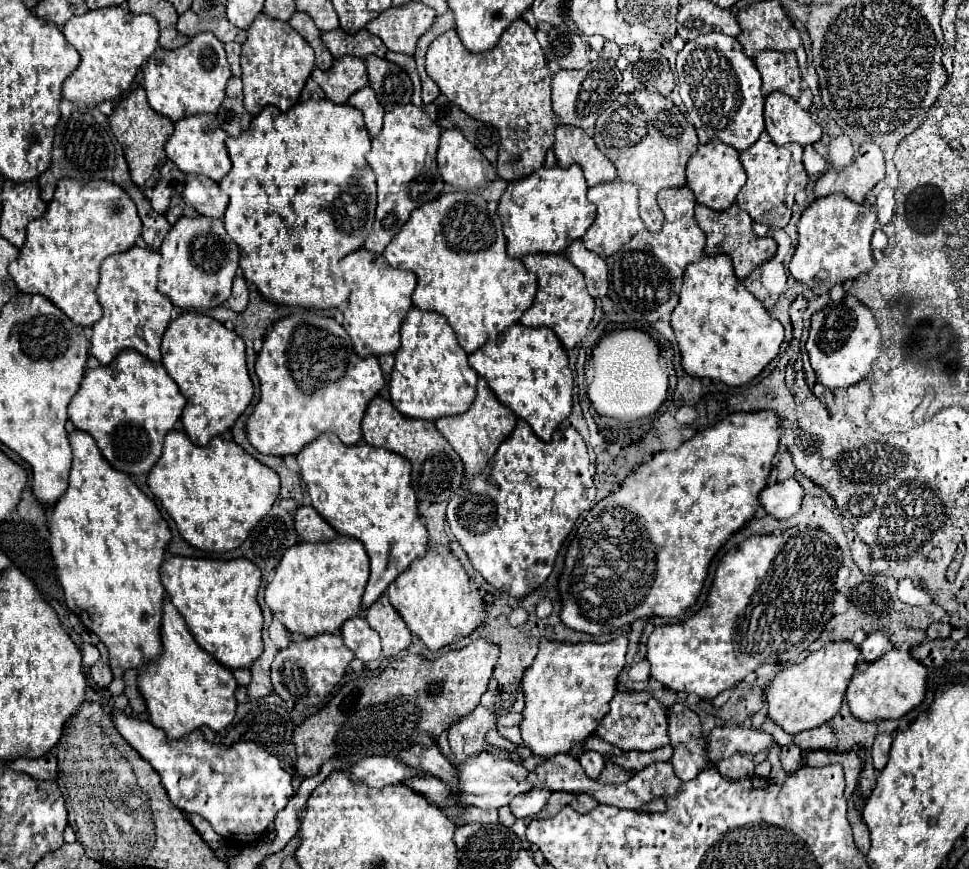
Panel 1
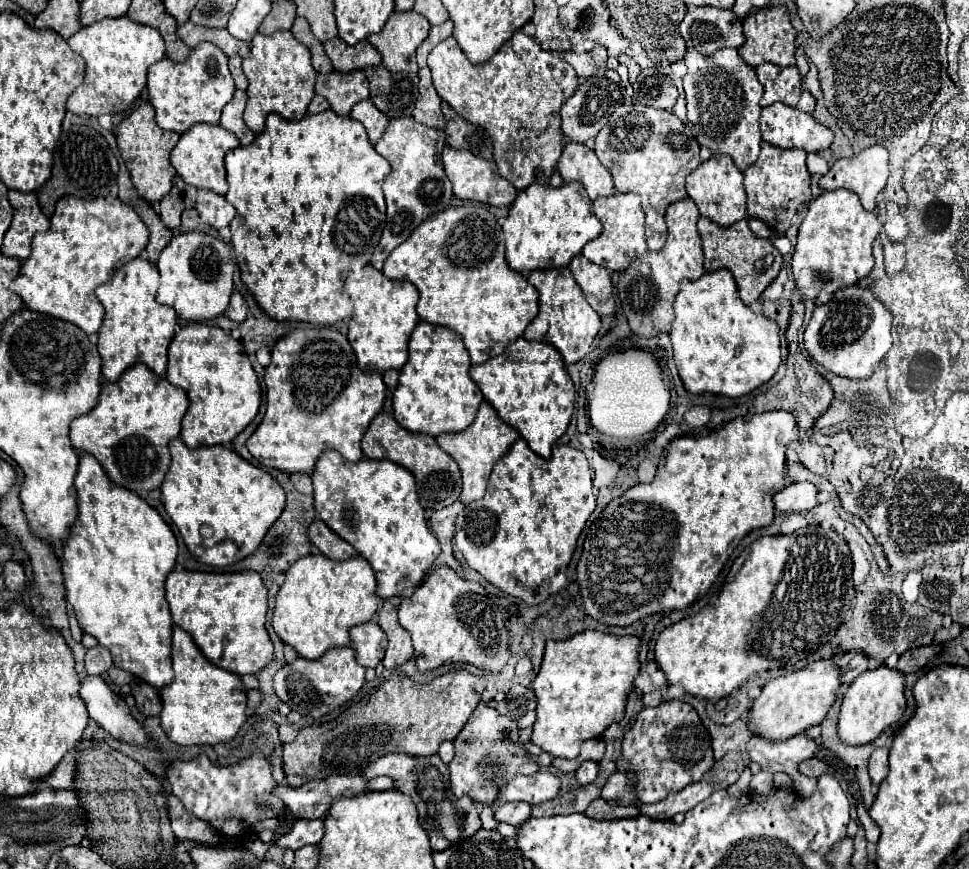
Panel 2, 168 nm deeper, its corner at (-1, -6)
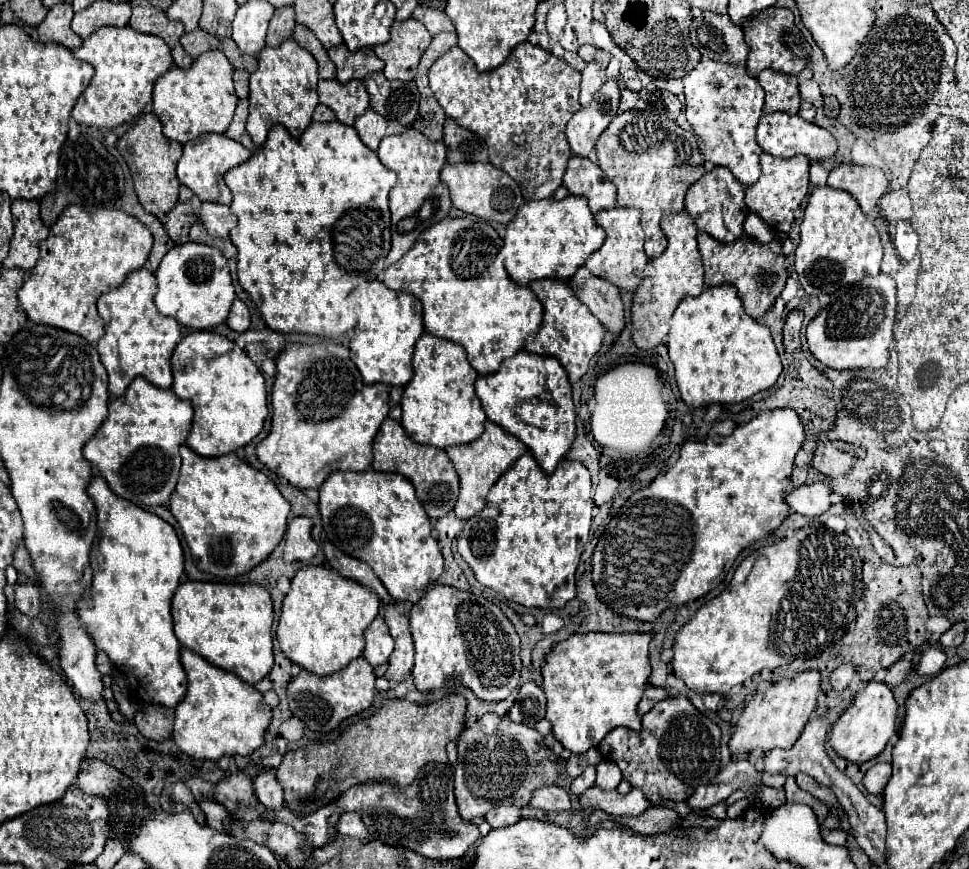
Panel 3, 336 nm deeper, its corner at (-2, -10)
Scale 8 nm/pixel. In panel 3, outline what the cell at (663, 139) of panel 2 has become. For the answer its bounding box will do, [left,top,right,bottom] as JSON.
[597,111,705,259]

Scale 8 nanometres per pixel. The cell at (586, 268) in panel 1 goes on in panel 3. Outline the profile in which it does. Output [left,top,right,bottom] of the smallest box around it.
[569,265,625,333]

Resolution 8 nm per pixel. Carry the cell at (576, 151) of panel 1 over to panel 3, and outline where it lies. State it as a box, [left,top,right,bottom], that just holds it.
[563,155,617,213]

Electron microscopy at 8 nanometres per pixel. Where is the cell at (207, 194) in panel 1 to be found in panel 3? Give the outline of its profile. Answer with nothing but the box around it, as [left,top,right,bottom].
[201,201,235,237]

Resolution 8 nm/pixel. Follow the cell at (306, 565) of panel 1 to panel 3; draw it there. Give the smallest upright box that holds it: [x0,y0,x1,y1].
[277,565,379,675]

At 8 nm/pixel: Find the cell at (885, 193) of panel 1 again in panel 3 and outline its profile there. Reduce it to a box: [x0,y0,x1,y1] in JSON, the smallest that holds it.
[893,221,919,261]

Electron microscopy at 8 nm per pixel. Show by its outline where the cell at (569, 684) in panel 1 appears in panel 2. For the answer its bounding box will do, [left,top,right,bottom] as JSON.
[532,631,640,759]

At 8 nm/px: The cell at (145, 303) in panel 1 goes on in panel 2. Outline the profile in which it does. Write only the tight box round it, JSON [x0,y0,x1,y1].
[96,257,176,383]

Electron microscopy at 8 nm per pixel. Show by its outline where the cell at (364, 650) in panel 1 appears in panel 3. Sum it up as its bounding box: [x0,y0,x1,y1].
[363,617,393,667]

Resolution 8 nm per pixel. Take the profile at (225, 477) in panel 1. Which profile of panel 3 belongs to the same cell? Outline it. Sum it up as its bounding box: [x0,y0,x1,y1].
[169,445,291,579]

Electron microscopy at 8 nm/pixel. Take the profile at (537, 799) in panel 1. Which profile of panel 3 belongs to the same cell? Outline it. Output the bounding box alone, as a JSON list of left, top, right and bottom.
[485,807,521,827]

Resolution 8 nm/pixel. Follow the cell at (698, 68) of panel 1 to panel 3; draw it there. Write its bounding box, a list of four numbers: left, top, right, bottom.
[683,59,763,187]

